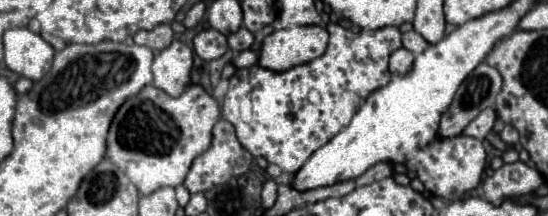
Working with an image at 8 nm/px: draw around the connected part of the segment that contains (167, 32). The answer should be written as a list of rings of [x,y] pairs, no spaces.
[[[168,24],[156,26],[154,30],[140,30],[134,36],[134,44],[138,44],[138,46],[150,46],[154,52],[164,50],[172,40],[174,40],[174,32],[172,32],[172,28]]]

